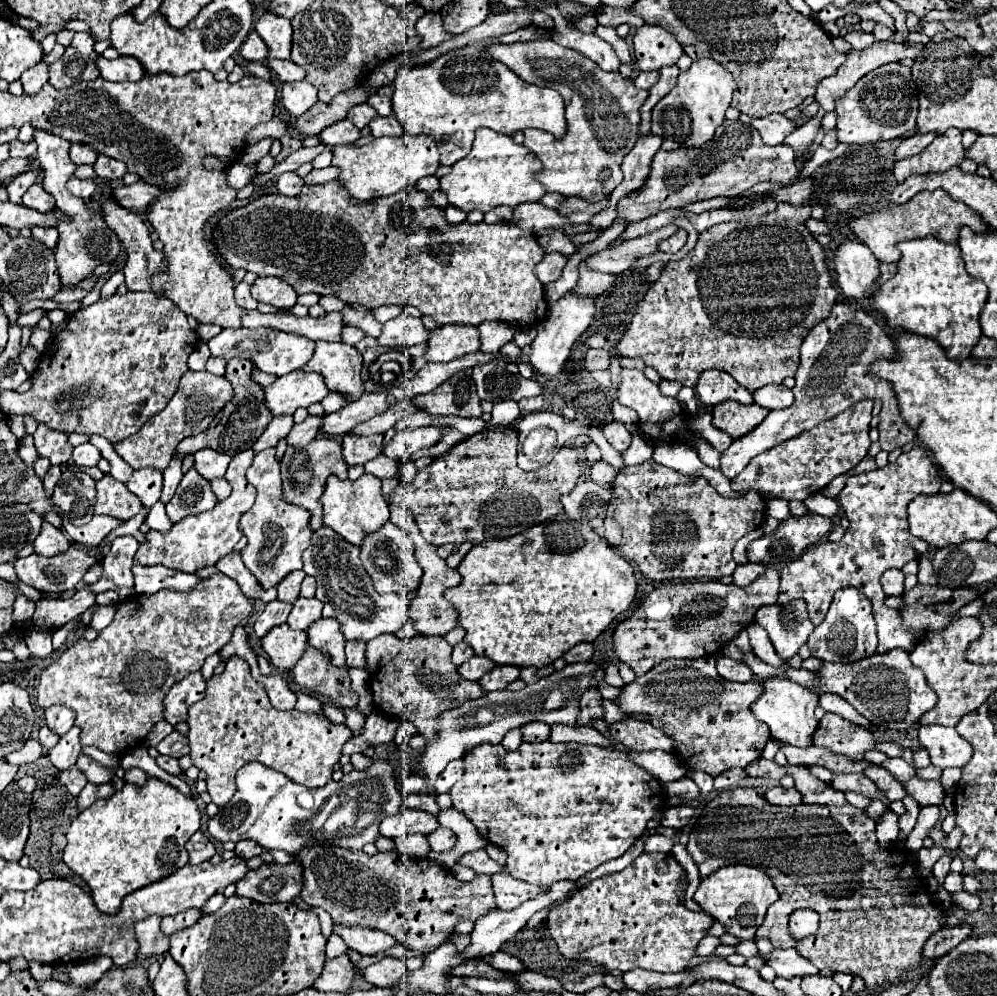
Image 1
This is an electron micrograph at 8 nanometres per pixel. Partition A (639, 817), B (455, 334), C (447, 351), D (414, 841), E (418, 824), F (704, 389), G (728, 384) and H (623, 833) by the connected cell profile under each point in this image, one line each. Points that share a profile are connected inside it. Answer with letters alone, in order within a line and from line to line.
A H
B C
D
E
F G

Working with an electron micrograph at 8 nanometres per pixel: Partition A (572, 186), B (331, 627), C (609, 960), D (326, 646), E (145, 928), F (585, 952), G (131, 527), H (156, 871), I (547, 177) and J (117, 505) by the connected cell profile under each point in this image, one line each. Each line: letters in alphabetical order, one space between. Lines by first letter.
A I
B D
C F
E
G
H
J

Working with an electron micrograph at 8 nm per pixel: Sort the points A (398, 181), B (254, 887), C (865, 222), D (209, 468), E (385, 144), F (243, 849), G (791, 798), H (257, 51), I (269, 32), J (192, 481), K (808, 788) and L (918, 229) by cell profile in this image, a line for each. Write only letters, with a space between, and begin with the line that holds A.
A E
B
C L
D
F
G
H
I
J
K

